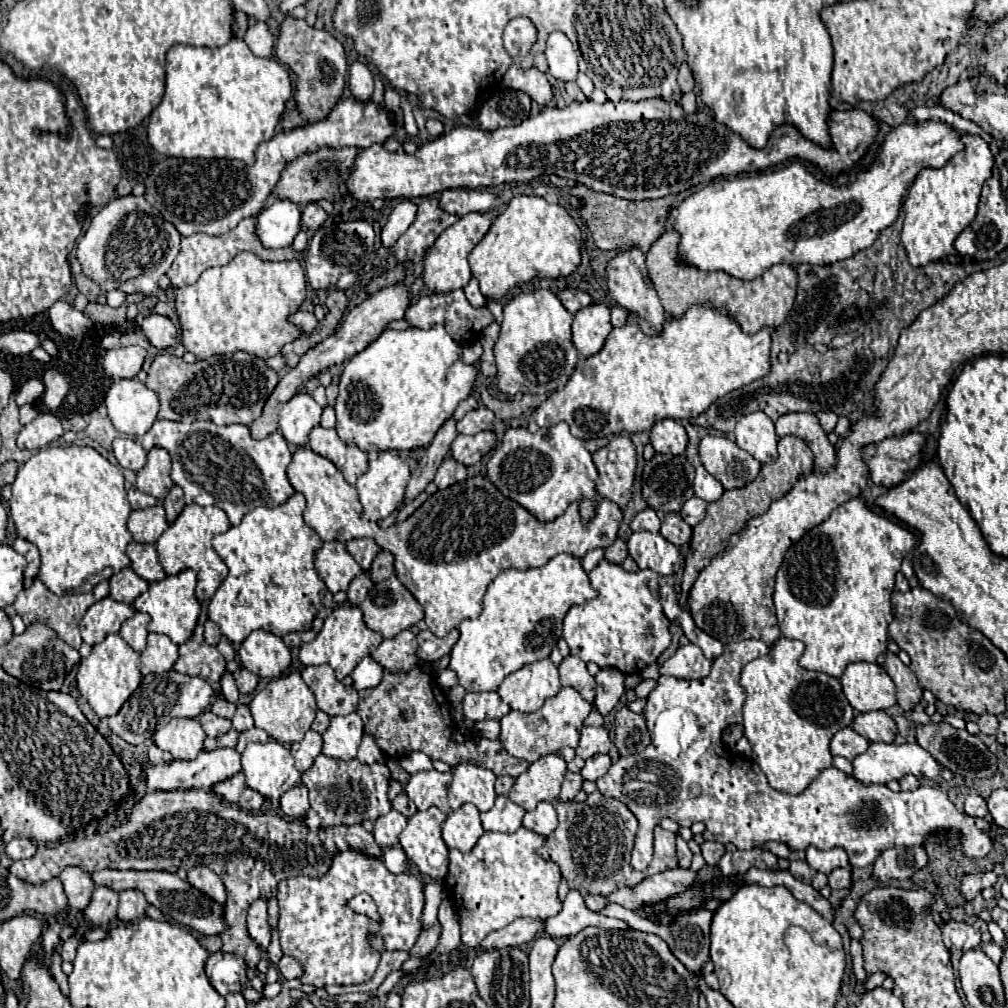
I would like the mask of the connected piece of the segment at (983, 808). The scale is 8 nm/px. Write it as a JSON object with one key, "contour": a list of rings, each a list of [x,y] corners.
{"contour":[[[970,792],[968,798],[966,798],[966,814],[968,816],[978,816],[978,818],[986,818],[988,816],[988,806],[986,806],[986,800],[982,796],[978,796],[976,792]]]}

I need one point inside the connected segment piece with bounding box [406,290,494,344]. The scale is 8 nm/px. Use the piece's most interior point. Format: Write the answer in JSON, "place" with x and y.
{"place":[462,321]}

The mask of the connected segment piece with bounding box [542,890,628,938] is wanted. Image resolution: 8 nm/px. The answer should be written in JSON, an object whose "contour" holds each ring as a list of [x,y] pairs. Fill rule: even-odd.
{"contour":[[[570,890],[560,914],[554,918],[548,918],[544,922],[542,930],[544,930],[544,934],[548,934],[552,938],[570,938],[570,936],[576,936],[586,926],[600,926],[600,928],[608,928],[608,930],[610,928],[620,928],[620,930],[628,928],[628,924],[624,920],[608,918],[600,912],[592,912],[584,904],[582,894],[578,890]]]}

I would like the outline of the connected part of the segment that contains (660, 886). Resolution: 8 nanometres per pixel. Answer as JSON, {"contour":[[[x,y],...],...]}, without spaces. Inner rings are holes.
{"contour":[[[674,868],[674,870],[664,870],[660,874],[644,878],[640,884],[630,886],[630,888],[620,888],[614,894],[608,896],[610,902],[620,904],[628,910],[640,910],[648,904],[658,904],[674,894],[680,894],[690,886],[690,882],[696,882],[696,872],[684,870],[684,868]]]}

